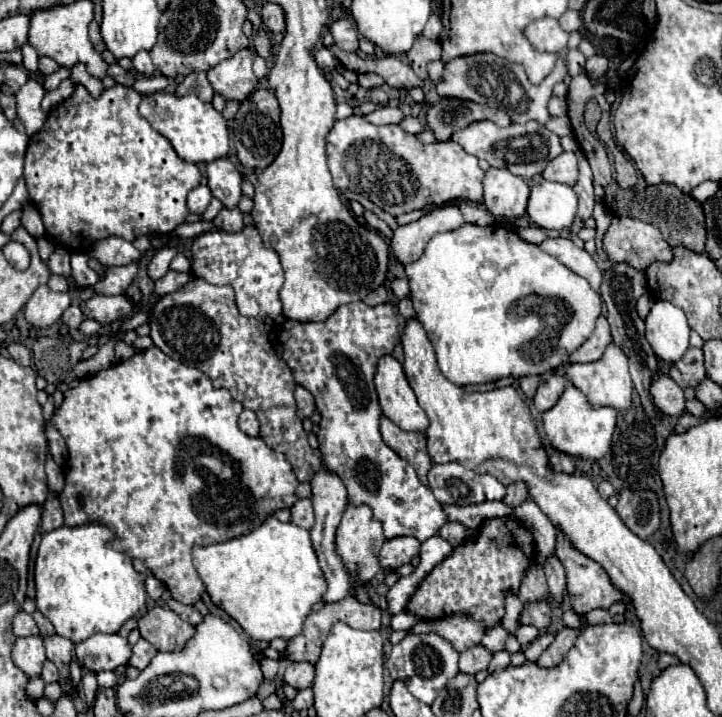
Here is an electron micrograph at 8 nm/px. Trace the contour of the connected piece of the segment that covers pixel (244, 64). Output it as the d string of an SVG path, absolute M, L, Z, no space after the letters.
M241 49L231 59L225 59L223 63L207 71L207 77L215 93L221 93L225 99L237 99L237 101L249 97L259 83L255 79L251 63L253 63L253 51Z

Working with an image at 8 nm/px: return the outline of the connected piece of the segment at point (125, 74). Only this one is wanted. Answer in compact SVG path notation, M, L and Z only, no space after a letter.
M113 63L113 65L109 65L109 69L107 69L107 75L111 75L119 85L133 85L137 79L135 79L135 71L125 71L123 67L119 67L117 63Z

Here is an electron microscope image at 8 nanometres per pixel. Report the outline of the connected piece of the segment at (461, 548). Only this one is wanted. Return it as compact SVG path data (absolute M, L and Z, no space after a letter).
M511 517L487 519L473 541L463 541L447 559L435 565L415 591L407 611L419 619L441 619L453 613L469 613L485 627L493 627L503 619L503 591L519 589L519 581L533 557L533 535L521 523Z

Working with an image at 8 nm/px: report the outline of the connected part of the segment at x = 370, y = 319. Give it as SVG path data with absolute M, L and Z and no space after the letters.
M363 301L341 305L327 321L319 323L299 323L287 319L279 327L279 341L283 345L283 359L289 365L295 385L309 389L315 397L317 411L321 415L319 423L319 451L327 469L337 473L349 493L349 503L353 505L369 505L373 509L373 517L383 523L383 531L387 539L411 535L419 541L427 541L429 537L437 535L437 531L447 523L447 517L439 505L439 501L425 491L425 485L419 481L417 471L403 461L391 447L383 443L379 421L381 421L381 407L375 393L375 367L377 361L385 353L393 353L395 345L399 343L399 327L393 305L379 305L369 307Z

